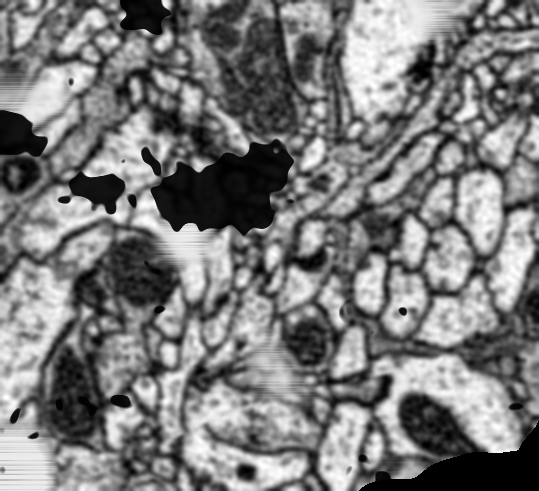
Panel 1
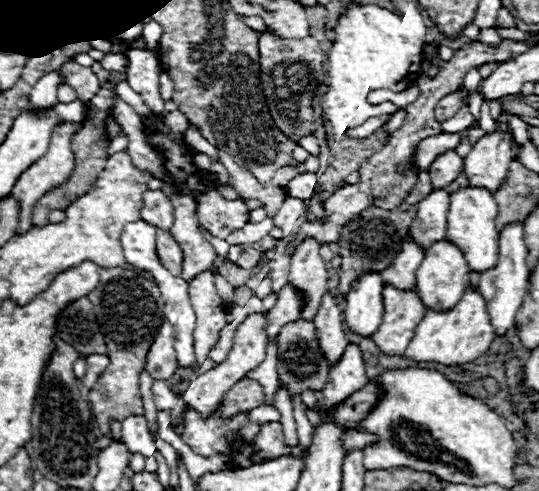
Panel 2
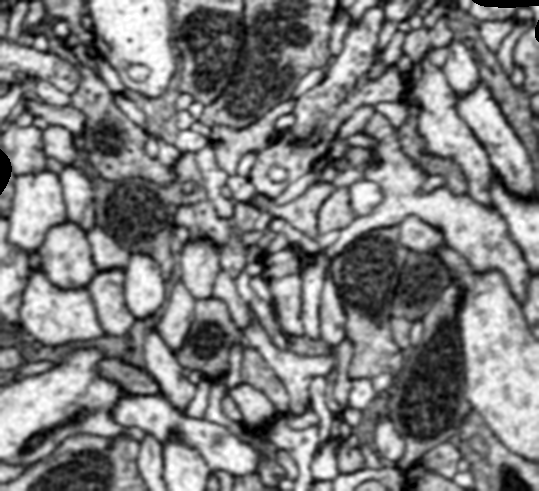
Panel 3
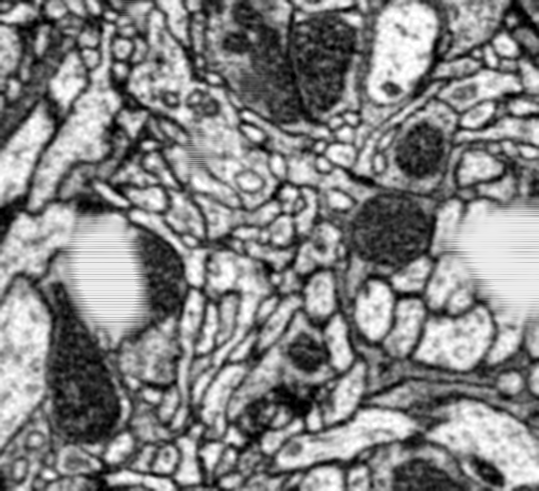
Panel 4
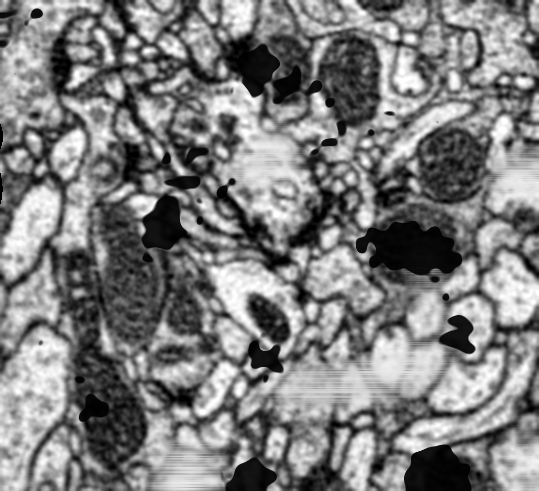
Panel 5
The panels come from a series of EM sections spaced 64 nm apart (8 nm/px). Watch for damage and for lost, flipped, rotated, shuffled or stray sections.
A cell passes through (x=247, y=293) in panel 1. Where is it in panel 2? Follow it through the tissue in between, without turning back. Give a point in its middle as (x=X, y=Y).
(x=205, y=393)

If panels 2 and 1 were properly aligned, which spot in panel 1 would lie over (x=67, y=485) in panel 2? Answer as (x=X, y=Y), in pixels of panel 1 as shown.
(x=75, y=446)

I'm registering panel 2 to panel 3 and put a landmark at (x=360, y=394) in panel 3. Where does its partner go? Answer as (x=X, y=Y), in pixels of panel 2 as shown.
(x=134, y=436)

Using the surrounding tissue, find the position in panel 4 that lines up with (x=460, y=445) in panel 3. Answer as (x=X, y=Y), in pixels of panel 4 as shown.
(x=51, y=442)

